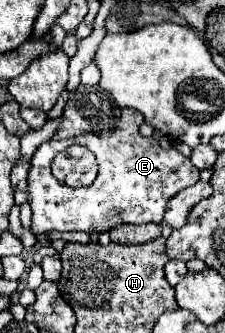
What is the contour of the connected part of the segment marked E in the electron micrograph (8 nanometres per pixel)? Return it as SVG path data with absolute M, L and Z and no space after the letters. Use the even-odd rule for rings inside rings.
M124 108L118 128L112 136L86 134L68 140L44 142L34 152L28 172L28 204L32 208L30 230L34 234L44 234L50 230L76 230L98 234L104 230L112 230L120 224L162 222L168 200L180 190L196 184L200 180L200 170L190 162L190 158L182 156L178 150L162 150L154 138L140 136L138 128L142 122L142 114ZM70 144L82 144L96 156L98 176L90 184L90 188L70 190L66 184L60 184L50 174L50 162L58 154L58 148L68 148Z

